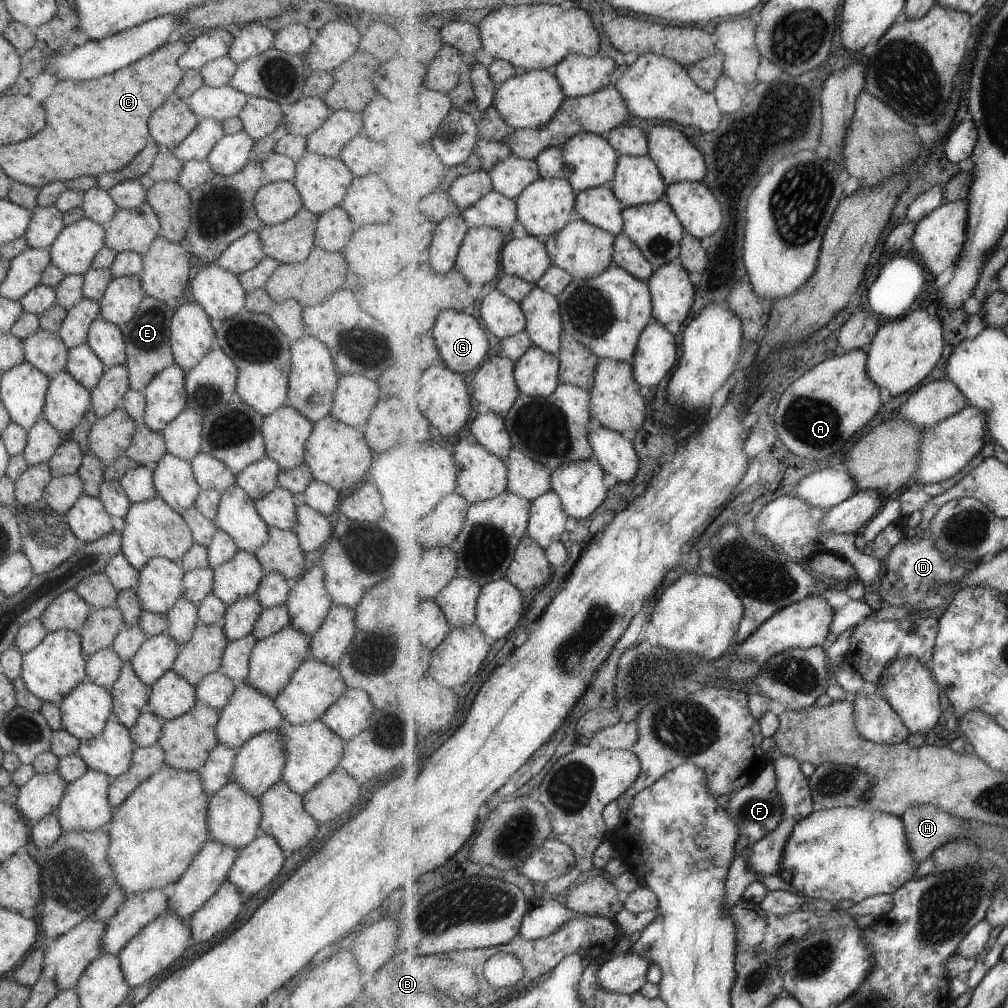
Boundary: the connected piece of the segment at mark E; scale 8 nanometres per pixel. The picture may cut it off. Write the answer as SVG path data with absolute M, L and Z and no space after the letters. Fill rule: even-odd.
M144 295L131 320L119 327L126 354L123 365L128 374L129 389L142 391L158 372L174 363L168 337L170 318L174 309L173 302L168 303Z

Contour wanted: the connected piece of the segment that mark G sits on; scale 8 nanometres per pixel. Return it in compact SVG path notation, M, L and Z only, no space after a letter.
M455 309L444 310L438 316L435 323L433 342L437 343L442 359L445 364L456 373L466 373L473 368L477 368L479 364L485 362L487 354L489 354L489 338L485 328L479 324L479 320L471 314L465 312L457 312Z

